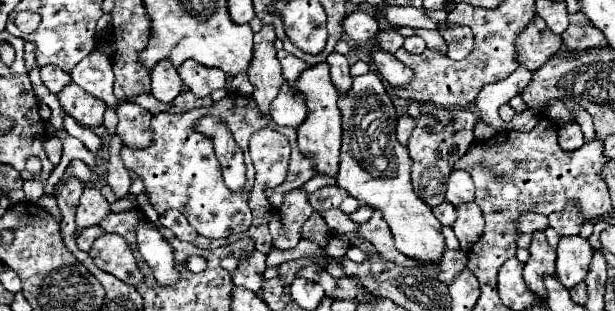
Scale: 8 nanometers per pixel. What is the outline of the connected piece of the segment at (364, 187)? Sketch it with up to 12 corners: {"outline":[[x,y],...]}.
{"outline":[[375,71],[339,93],[337,185],[381,211],[395,247],[445,251]]}

